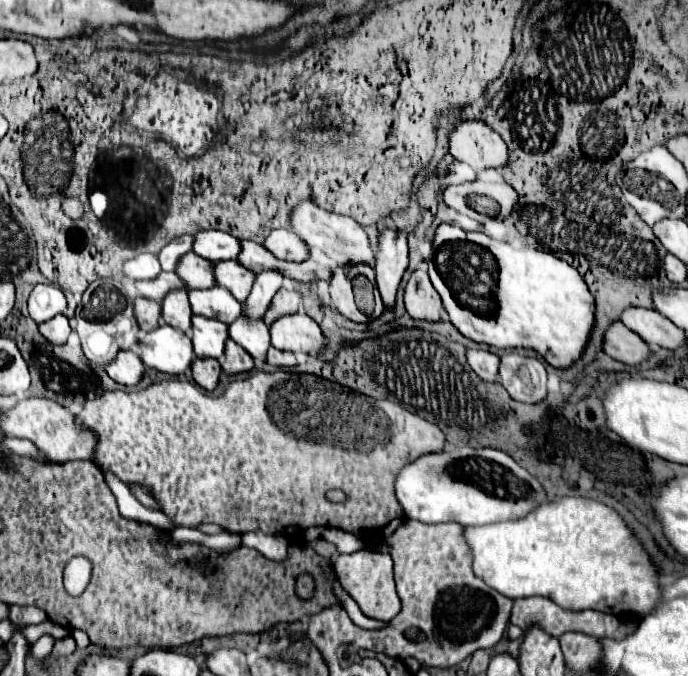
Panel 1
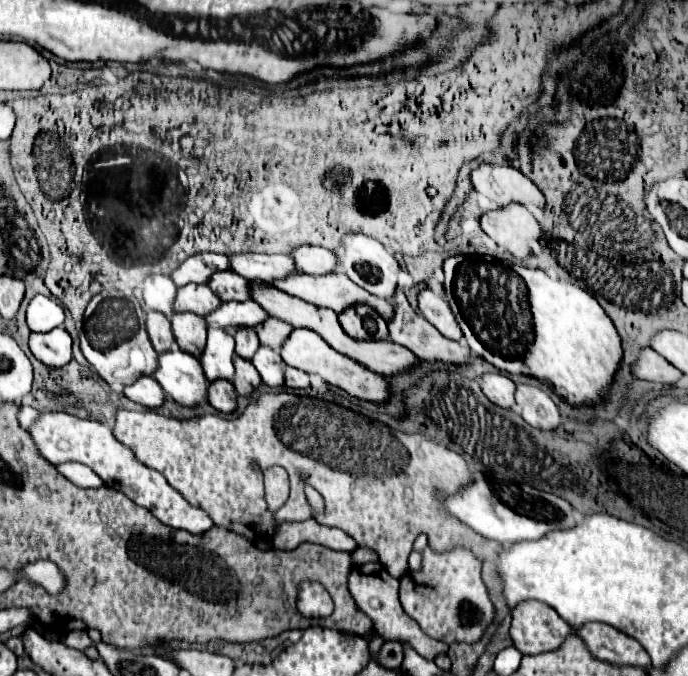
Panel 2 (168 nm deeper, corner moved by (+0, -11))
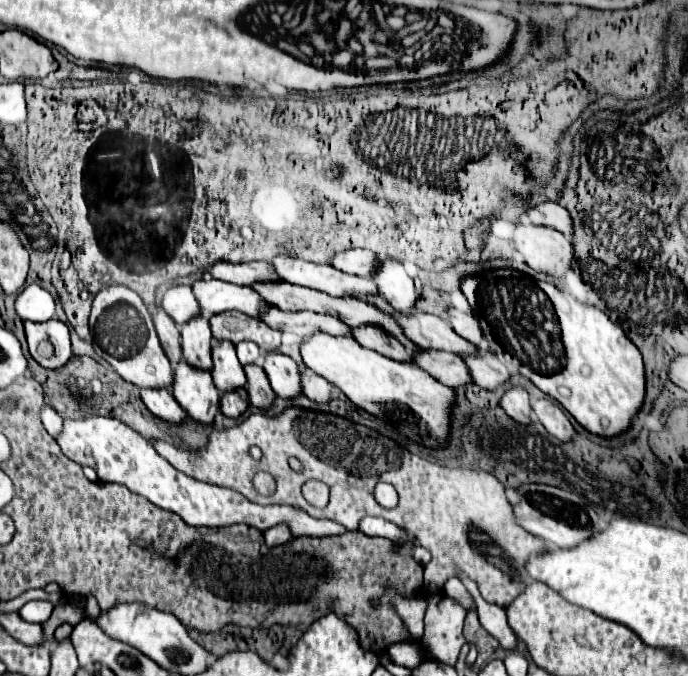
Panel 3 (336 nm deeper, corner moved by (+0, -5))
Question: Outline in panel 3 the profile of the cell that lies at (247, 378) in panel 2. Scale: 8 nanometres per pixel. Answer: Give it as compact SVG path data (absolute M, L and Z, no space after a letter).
M249 364L245 366L245 374L247 374L247 392L249 392L249 402L255 408L271 408L275 402L275 392L269 386L269 378L265 374L265 370L261 366Z

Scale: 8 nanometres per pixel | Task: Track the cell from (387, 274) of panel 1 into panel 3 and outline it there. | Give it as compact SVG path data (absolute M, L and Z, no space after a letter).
M481 350L479 356L461 356L461 358L467 362L475 384L481 386L483 390L495 390L501 384L509 382L509 378L511 378L511 372L507 370L507 366L501 364L487 350Z

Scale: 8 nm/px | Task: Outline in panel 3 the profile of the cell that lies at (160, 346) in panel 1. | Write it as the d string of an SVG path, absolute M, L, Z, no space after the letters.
M181 360L173 372L175 372L173 382L175 400L193 420L211 426L219 410L221 398L219 390L213 386L211 374L189 366L185 360Z

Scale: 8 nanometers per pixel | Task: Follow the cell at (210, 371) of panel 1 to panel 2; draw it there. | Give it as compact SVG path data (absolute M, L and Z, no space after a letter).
M213 380L207 388L207 400L209 404L219 412L233 412L235 410L235 396L233 396L233 384L227 380Z

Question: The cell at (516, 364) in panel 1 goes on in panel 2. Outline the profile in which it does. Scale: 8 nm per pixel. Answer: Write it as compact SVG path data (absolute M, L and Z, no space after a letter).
M517 384L515 390L517 412L533 428L553 430L559 426L559 410L549 394L537 384Z

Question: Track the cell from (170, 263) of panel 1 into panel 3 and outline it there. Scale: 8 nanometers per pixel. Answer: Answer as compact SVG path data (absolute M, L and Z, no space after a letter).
M217 262L209 270L213 278L251 286L253 282L279 282L277 272L269 262L245 262L245 264L229 264L229 262Z

